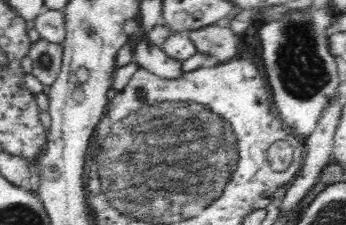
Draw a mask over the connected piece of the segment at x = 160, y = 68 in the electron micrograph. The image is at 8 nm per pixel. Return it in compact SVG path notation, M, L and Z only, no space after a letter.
M135 19L134 22L138 27L138 31L128 35L128 41L132 45L132 62L138 68L146 69L148 72L162 78L178 78L178 76L182 76L180 61L170 58L160 47L144 39L141 19Z

